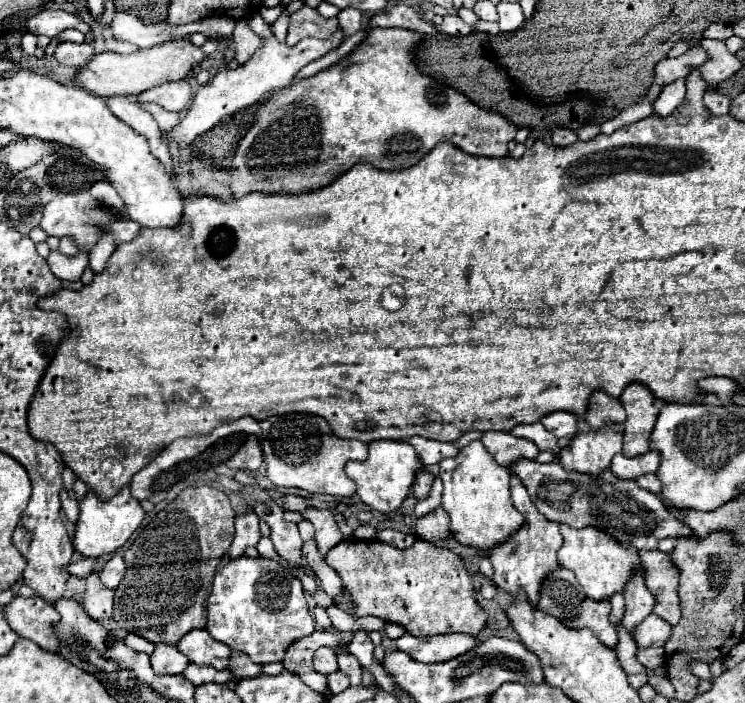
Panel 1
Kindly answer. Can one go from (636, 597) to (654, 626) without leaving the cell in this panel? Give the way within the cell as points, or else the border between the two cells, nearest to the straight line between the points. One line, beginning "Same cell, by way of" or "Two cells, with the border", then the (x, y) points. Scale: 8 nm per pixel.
Two cells, with the border (631, 633), (638, 624), (642, 623), (643, 619), (646, 619), (652, 613)

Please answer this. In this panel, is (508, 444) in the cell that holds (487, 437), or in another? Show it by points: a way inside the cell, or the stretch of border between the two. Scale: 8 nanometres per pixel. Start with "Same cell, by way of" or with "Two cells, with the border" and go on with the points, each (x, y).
Same cell, by way of (499, 440)

